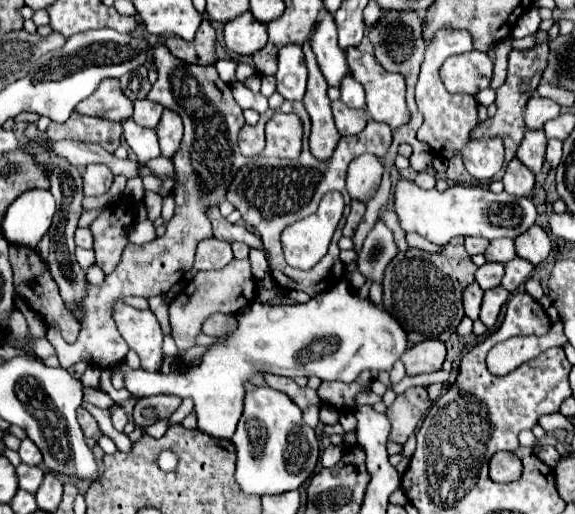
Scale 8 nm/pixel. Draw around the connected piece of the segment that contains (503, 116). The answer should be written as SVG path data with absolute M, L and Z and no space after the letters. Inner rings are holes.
M543 44L539 48L531 48L531 50L523 50L523 52L517 52L513 50L509 54L509 66L507 66L507 80L505 84L497 90L497 114L479 124L473 132L471 132L471 138L501 138L503 140L503 146L505 150L503 173L506 170L509 160L515 156L521 140L523 140L523 134L525 134L525 122L523 122L523 112L525 112L525 104L527 100L531 98L531 94L535 92L539 80L541 80L541 74L543 70L547 68L547 54L549 54L549 46Z

